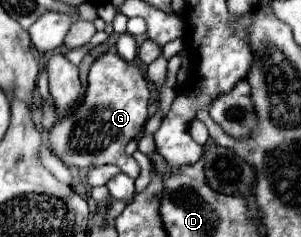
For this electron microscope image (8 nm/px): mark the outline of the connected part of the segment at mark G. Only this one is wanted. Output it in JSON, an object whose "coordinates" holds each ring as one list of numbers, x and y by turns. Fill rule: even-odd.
{"coordinates":[[105,52,101,54,89,68,89,78,87,78,87,90,83,100,71,108,71,112,63,118,59,118,53,128,49,130,49,146,51,152,65,164,71,168,93,168,93,166,103,166,103,164,115,164,119,166,129,178,137,178,139,176,139,164,135,162,135,158,125,154,125,146,129,140,137,138,145,126,149,118,149,80,145,76,145,72,133,64,123,60,119,54,115,52]]}

